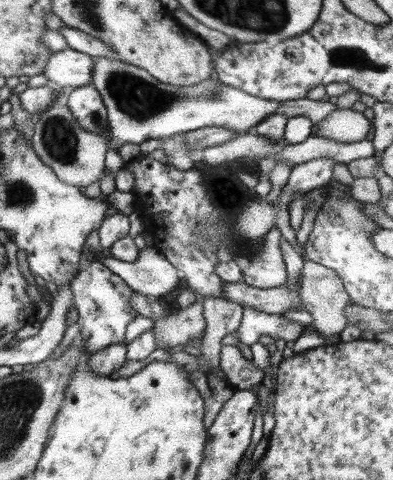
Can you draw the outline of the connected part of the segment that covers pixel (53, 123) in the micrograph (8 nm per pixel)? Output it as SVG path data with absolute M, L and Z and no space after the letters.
M51 106L39 115L34 123L34 133L29 139L33 150L57 175L59 180L73 186L89 186L102 178L105 167L105 153L108 144L103 135L85 130L66 106Z

